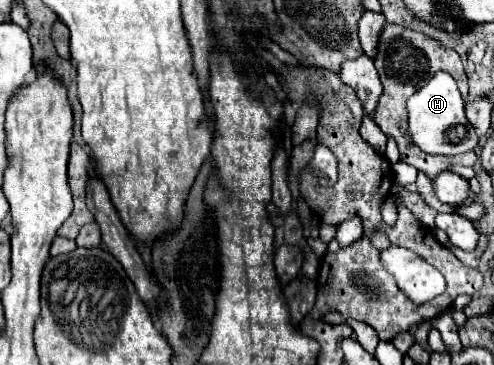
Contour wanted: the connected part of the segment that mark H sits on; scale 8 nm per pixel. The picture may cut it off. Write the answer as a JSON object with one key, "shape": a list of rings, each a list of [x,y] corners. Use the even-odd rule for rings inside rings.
{"shape":[[[438,71],[430,83],[426,83],[408,99],[408,123],[414,143],[432,155],[460,155],[476,149],[478,145],[474,127],[468,127],[468,119],[464,115],[464,99],[456,87],[456,81],[444,71]]]}

